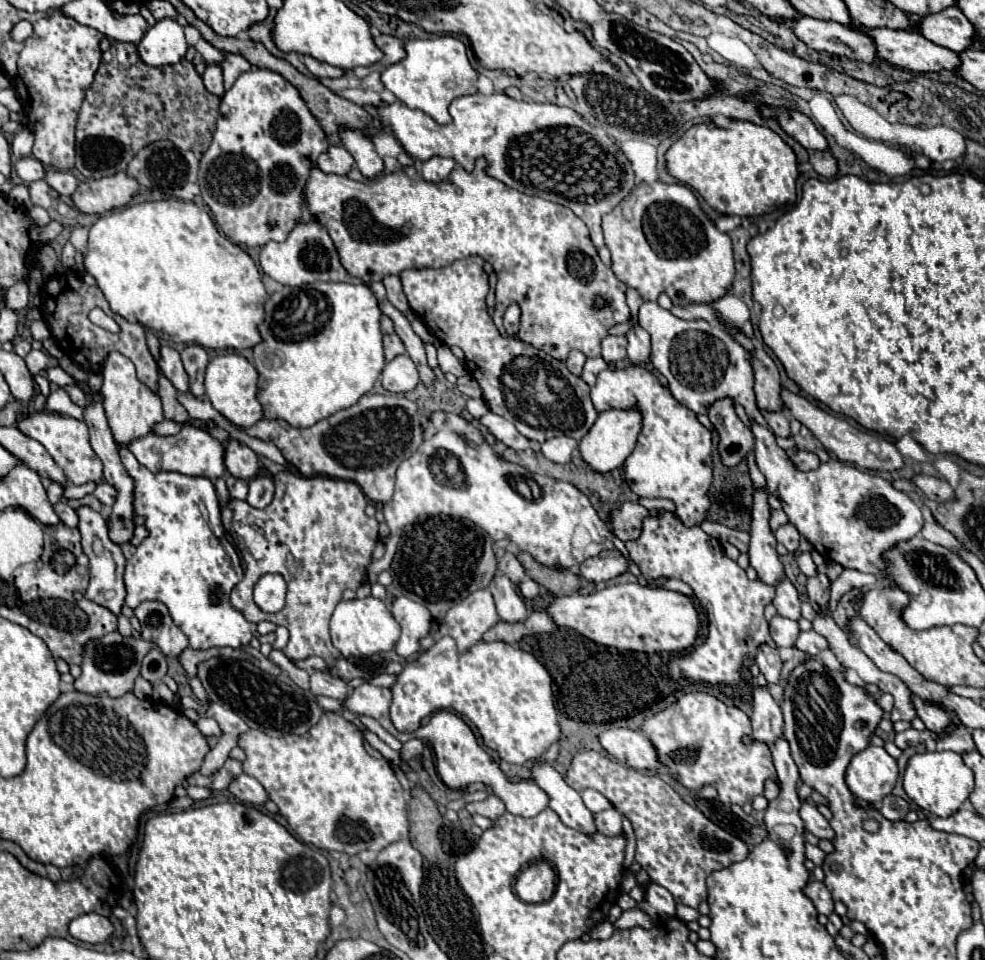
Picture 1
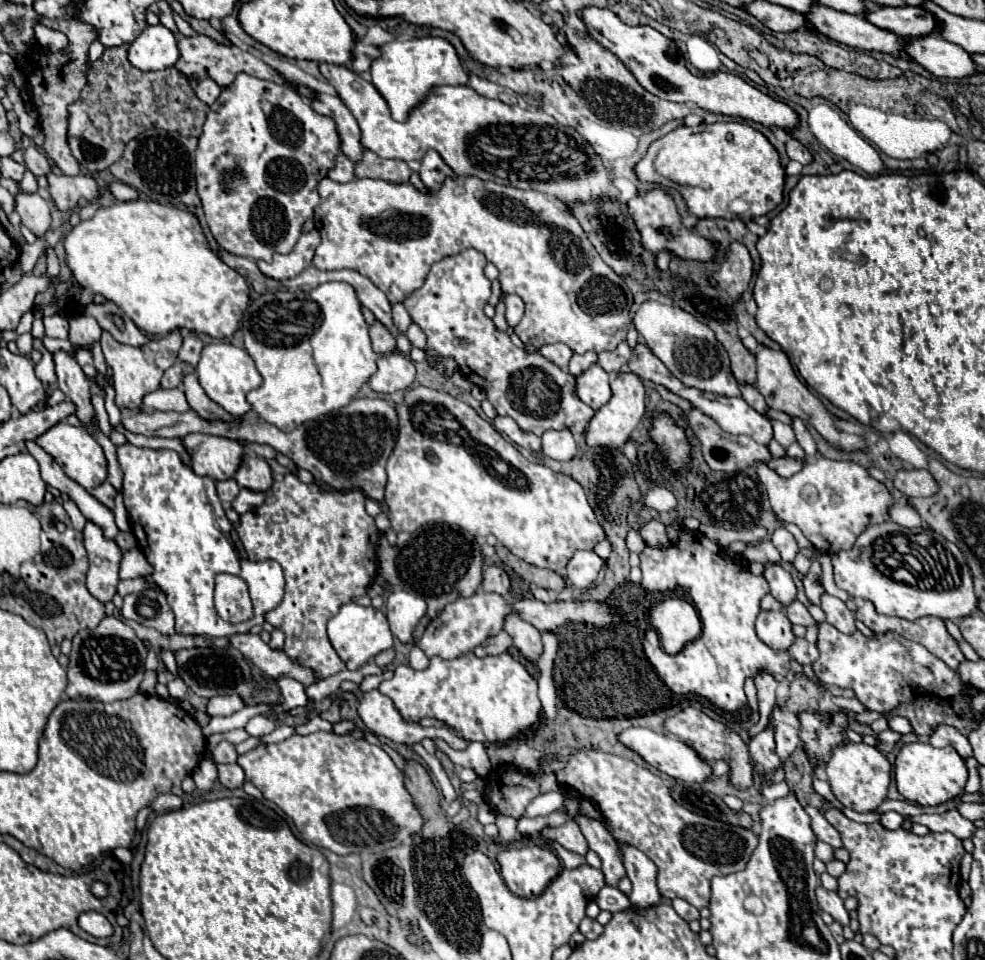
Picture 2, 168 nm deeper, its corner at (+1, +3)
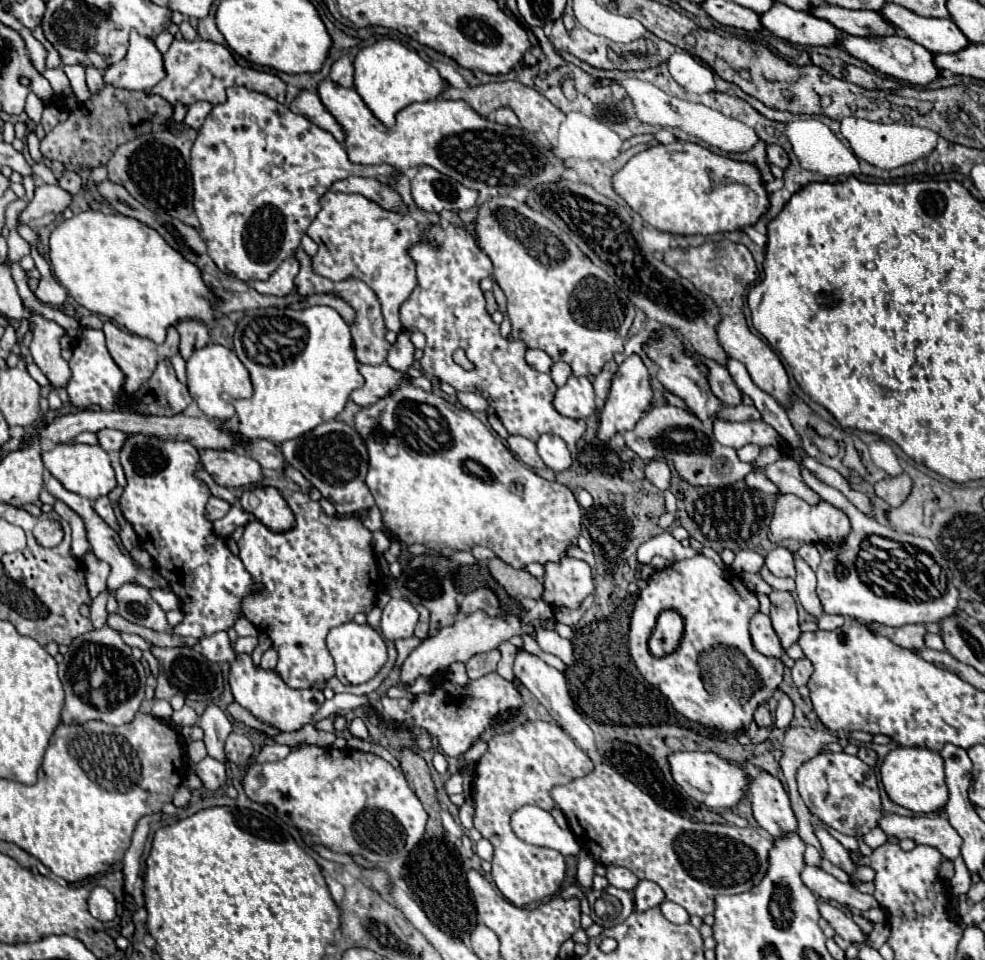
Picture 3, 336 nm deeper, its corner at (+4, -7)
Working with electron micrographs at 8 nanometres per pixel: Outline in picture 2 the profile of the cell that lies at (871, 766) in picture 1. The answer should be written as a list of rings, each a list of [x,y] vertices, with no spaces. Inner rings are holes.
[[[848,742],[840,748],[836,748],[826,764],[826,774],[828,782],[836,794],[836,798],[846,806],[856,812],[872,812],[876,806],[882,804],[882,800],[888,794],[888,784],[890,784],[890,762],[886,754],[882,754],[878,748],[868,746],[864,742],[854,744]]]

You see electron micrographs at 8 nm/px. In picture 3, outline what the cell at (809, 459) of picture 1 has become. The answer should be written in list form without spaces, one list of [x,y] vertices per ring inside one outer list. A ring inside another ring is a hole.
[[[753,470],[753,472],[749,472],[749,474],[743,478],[743,482],[749,484],[751,488],[757,488],[757,490],[765,492],[765,494],[777,494],[777,492],[779,492],[777,486],[775,486],[775,484],[761,472],[761,470]]]

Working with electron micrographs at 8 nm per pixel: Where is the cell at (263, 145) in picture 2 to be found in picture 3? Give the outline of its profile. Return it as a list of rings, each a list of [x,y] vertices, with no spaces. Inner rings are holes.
[[[229,88],[227,102],[217,104],[209,112],[191,150],[191,176],[195,190],[193,208],[201,222],[201,236],[207,242],[209,256],[221,272],[245,282],[267,280],[283,260],[295,254],[309,224],[321,210],[319,198],[333,182],[349,176],[391,180],[399,172],[401,170],[389,164],[353,164],[347,158],[345,148],[329,132],[311,124],[305,116],[293,114],[277,100],[247,88]]]

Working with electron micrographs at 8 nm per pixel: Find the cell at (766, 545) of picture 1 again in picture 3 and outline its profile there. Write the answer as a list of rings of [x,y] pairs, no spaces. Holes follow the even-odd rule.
[[[771,592],[771,620],[773,628],[781,640],[783,650],[799,640],[799,622],[797,622],[797,608],[795,600],[789,592]]]

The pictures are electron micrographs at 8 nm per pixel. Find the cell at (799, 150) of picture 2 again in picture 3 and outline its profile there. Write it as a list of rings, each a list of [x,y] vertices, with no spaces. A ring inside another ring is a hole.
[[[767,144],[767,160],[779,168],[787,168],[789,166],[789,158],[787,158],[787,152],[777,146],[777,144]]]

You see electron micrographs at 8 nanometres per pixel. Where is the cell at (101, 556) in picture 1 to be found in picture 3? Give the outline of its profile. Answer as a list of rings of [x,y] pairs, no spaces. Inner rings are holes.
[[[89,552],[83,560],[83,570],[85,570],[85,580],[89,588],[89,596],[97,598],[107,588],[107,576],[109,576],[109,564],[99,560],[93,552]]]

